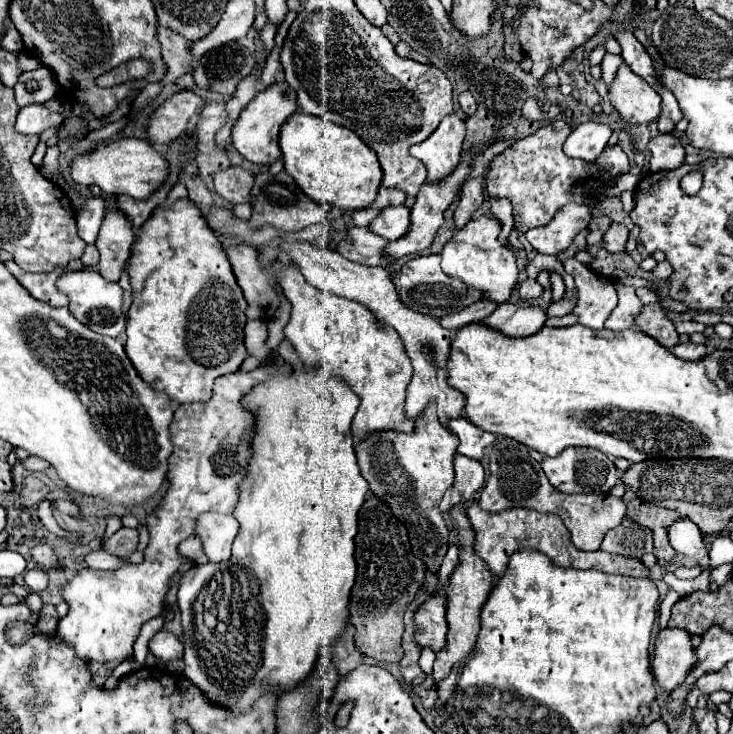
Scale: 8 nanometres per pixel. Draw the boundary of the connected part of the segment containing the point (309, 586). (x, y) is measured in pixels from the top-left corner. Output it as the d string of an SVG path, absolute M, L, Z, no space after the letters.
M313 367L303 371L289 371L289 373L273 373L267 381L253 387L249 395L241 399L241 405L253 415L255 419L255 437L251 439L251 459L247 467L247 475L239 485L239 501L235 505L233 517L239 521L239 533L233 543L233 555L225 563L207 563L195 565L181 577L179 585L179 609L183 615L183 645L185 645L185 677L191 679L213 703L233 707L239 711L247 711L267 689L267 685L279 685L281 691L293 689L305 675L311 673L319 655L333 645L345 629L345 619L349 617L349 591L355 579L355 543L353 537L357 533L357 513L363 505L363 499L369 491L367 481L363 479L355 451L353 451L353 435L351 435L351 421L359 407L357 393L339 377L331 377L329 373Z

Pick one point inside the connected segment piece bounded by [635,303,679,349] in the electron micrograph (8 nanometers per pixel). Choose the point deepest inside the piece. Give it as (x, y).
(654, 321)

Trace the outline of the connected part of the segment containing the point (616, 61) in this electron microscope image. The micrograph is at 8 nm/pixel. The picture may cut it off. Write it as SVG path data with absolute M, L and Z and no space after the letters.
M605 53L603 57L603 63L601 63L601 69L603 69L603 81L605 85L609 87L609 83L613 81L613 71L617 71L617 67L623 63L623 59L619 55L611 55L611 53Z

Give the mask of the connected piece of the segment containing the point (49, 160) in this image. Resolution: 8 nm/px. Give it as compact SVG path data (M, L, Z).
M57 145L47 147L47 155L45 155L45 159L43 159L43 169L41 169L41 173L43 173L45 177L49 177L51 173L55 173L55 171L59 169L57 155L59 155L59 147L57 147Z

